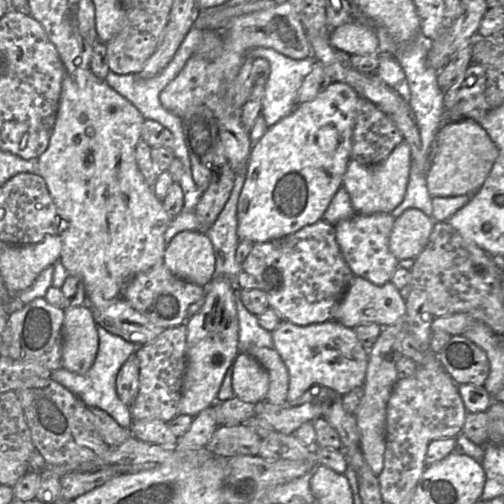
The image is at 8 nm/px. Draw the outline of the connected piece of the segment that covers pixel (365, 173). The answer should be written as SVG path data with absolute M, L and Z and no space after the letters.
M402 141L391 154L376 164L362 164L350 159L343 178L351 205L356 213L370 215L374 213L392 213L403 201L409 180L411 150L407 142Z

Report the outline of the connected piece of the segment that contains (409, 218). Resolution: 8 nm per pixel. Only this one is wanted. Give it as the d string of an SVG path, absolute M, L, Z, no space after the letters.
M416 208L399 215L392 227L389 249L397 260L416 259L426 246L435 221Z

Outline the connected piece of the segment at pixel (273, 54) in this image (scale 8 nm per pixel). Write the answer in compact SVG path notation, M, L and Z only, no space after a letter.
M256 47L249 50L246 53L246 57L250 57L252 59L264 58L270 65L270 73L265 83L265 92L262 99L261 110L261 115L264 117L266 125L269 128L296 108L298 90L304 78L312 71L316 60L313 55L304 59L295 60L277 52L274 49L264 47Z

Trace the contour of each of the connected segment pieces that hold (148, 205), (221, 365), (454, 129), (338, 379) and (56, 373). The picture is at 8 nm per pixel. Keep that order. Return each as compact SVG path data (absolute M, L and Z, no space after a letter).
M90 69L77 70L72 74L65 73L62 87L56 122L50 137L47 149L37 159L39 175L44 179L50 196L56 206L59 219L59 237L61 238L61 253L59 261L63 264L68 275L80 277L85 286L87 303L106 303L117 297L121 293L125 283L138 273L146 272L153 267L163 263L163 256L166 249L164 234L169 223L173 220L162 206L153 189L145 182L136 162L135 150L140 140L142 140L142 126L145 119L138 109L125 97L112 89L106 82L96 77Z
M214 277L205 288L204 304L187 319L186 371L177 408L178 414L195 417L202 410L213 406L226 371L238 353L239 323L233 286L225 277Z
M477 121L444 123L435 137L434 150L431 151L431 161L426 174L430 196L472 196L484 184L498 154L497 146Z
M281 321L271 331L273 348L284 362L289 385L286 401L294 401L305 391L315 386L325 386L340 395L349 393L356 387L364 386L368 366L369 351L363 347L354 328L337 321L326 321L305 326Z
M96 323L98 350L91 368L84 374L76 374L59 368L51 371L49 378L76 394L87 407L99 408L110 415L120 426L129 428L132 424L130 406L125 405L116 392L116 377L124 362L135 353L136 345L114 335Z

